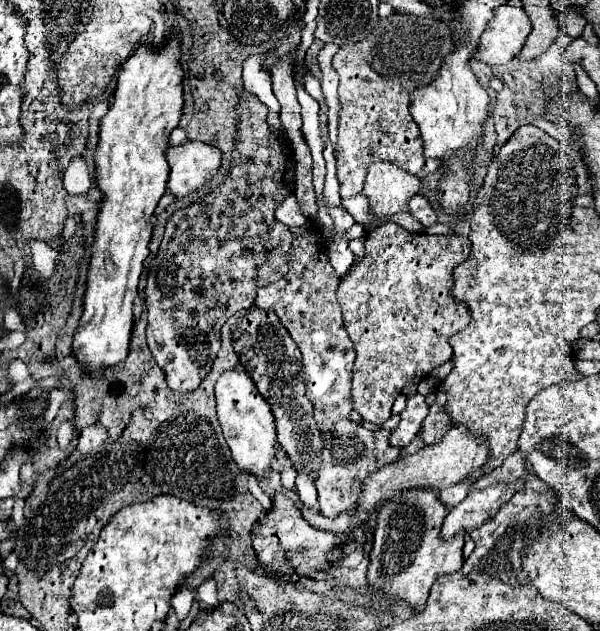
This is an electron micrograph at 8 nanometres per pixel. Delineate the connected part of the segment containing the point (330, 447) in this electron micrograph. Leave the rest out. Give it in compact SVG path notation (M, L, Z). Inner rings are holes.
M338 420L334 424L332 432L326 432L322 436L322 454L320 454L320 468L318 468L318 478L316 478L316 490L318 490L318 502L320 502L320 512L328 518L334 518L336 514L340 514L346 508L352 508L354 504L358 504L360 500L360 486L364 484L364 480L372 474L378 472L384 464L390 464L394 460L398 460L402 456L402 448L390 446L388 444L388 430L366 430L364 426L360 426L358 422L352 420Z

